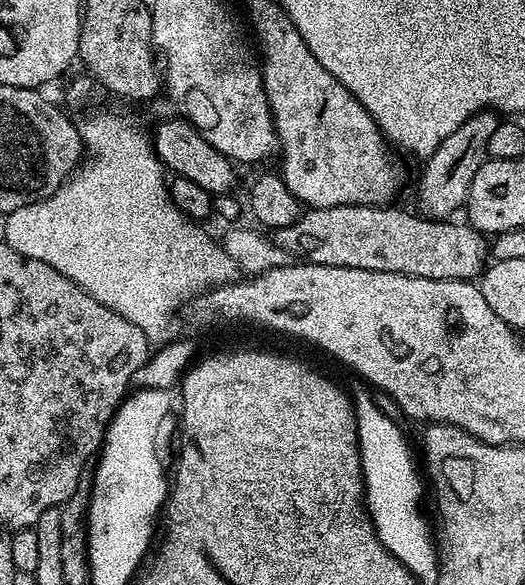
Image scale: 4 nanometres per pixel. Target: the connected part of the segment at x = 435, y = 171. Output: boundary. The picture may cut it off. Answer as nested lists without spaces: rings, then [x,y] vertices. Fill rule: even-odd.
[[[481,110],[472,114],[435,152],[430,158],[424,159],[425,172],[421,176],[421,186],[425,189],[424,213],[431,218],[449,220],[454,217],[457,209],[464,207],[469,201],[469,189],[471,180],[475,180],[475,172],[483,168],[483,164],[489,158],[487,140],[491,140],[495,128],[499,128],[502,119],[495,110]]]

